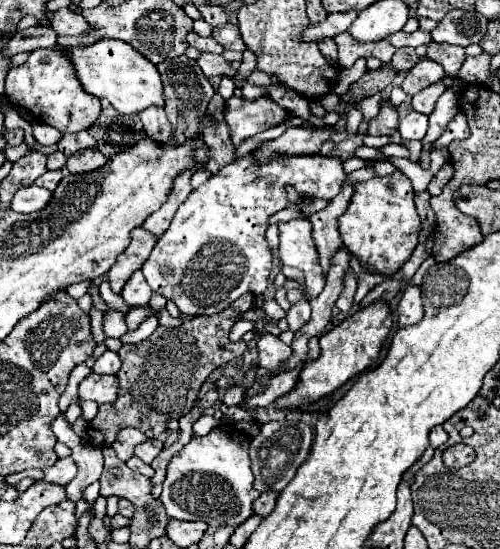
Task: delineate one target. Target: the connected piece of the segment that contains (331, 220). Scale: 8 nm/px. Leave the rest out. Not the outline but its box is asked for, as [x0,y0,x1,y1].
[309,180,353,274]

